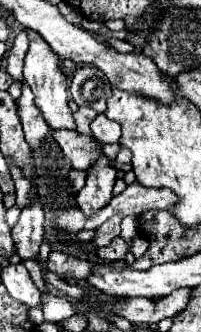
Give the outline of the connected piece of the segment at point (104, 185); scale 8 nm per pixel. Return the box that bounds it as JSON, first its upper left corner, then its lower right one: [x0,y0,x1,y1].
[76,155,116,215]

